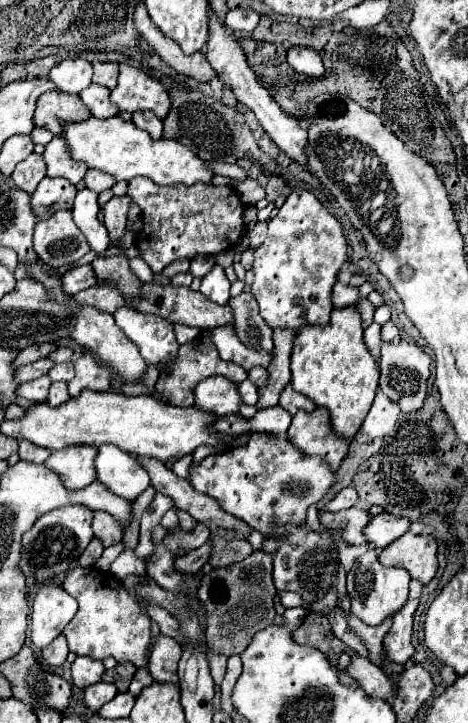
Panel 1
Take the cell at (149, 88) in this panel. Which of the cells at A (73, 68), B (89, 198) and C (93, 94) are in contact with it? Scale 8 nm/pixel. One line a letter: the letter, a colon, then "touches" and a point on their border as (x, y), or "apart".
A: apart
B: apart
C: touches (112, 102)

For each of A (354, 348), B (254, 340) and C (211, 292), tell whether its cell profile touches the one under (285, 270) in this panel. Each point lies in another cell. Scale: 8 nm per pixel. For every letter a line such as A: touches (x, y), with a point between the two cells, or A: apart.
A: touches (317, 324)
B: touches (259, 312)
C: apart

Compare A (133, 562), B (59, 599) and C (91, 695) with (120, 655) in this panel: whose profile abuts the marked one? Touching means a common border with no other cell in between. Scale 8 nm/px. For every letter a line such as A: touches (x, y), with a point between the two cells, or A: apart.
A: touches (115, 575)
B: touches (77, 605)
C: apart

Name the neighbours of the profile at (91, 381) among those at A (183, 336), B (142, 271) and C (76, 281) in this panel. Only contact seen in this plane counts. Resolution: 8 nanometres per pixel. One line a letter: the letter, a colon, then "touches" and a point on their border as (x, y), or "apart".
A: apart
B: apart
C: apart

